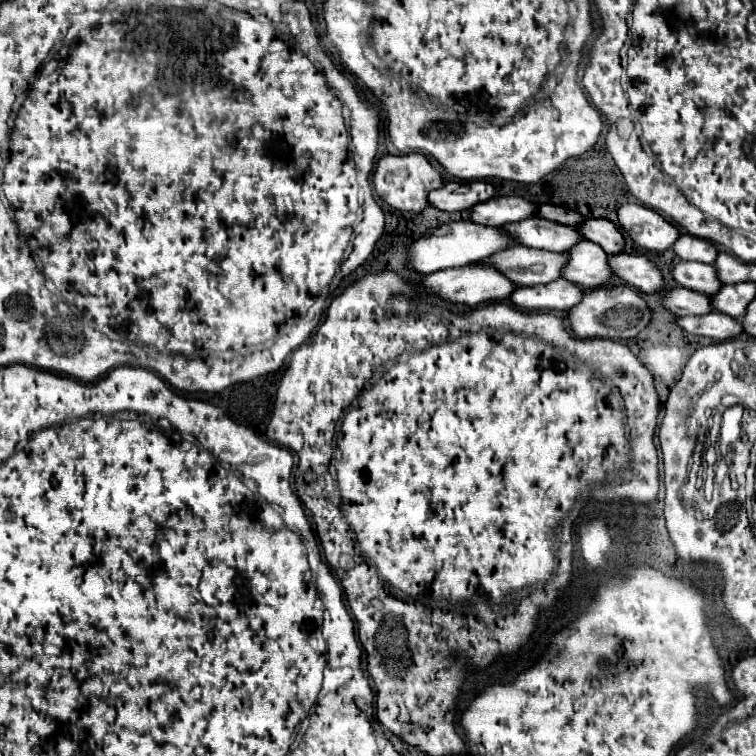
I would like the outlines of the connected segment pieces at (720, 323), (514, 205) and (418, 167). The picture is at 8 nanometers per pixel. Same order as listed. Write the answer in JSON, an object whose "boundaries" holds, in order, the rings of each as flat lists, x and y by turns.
{"boundaries":[[[710,312,706,316,686,316,686,318,680,318,678,322,686,332,708,336,718,342,738,338,744,334,742,322,730,318,728,314,720,314,720,312]],[[498,196,472,208,470,220,486,226,506,226,538,214,538,204,522,196]],[[420,152,382,156,374,172,374,190,378,192,378,196,382,196,392,208,406,212,422,212,424,208,428,208,428,194,440,186,444,186,442,174]]]}

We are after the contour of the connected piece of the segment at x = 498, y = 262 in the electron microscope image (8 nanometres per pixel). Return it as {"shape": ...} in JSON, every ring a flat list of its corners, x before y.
{"shape":[[514,246,486,258,484,262,494,264,518,286,538,286,558,280,568,260,570,258,566,252,546,252,526,246]]}

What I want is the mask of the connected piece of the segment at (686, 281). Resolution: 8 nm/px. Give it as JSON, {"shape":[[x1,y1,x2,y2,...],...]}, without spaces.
{"shape":[[680,262,674,268,674,280,682,286,682,288,690,288,690,290,698,290,702,294,718,294,718,290,722,288,722,282,716,274,716,268,710,264,702,264,702,262]]}

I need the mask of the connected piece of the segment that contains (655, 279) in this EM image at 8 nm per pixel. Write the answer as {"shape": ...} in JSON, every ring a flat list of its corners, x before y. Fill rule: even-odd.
{"shape":[[622,252,616,256,610,256,610,262,612,262,614,274,640,292,654,294,654,292,662,292,666,288,664,274,646,256,630,256,630,254]]}

